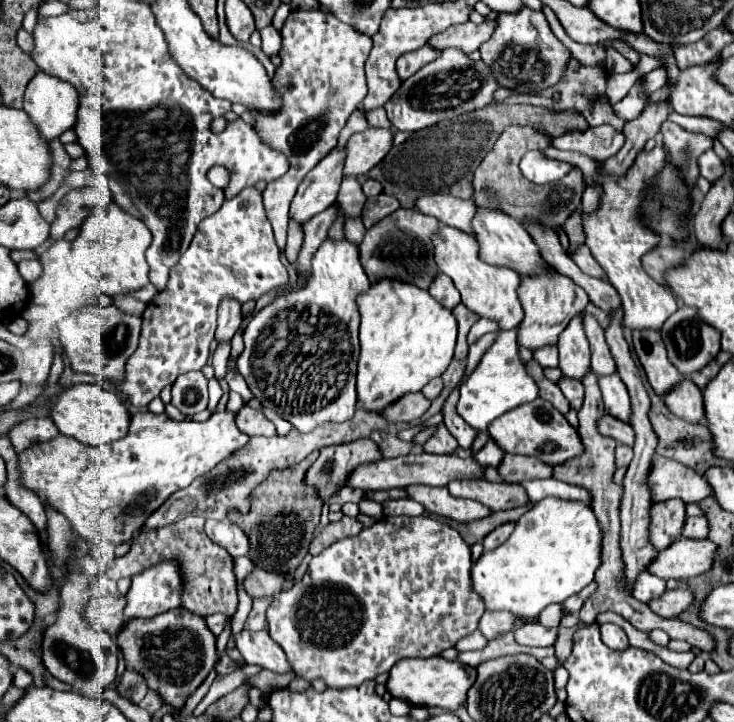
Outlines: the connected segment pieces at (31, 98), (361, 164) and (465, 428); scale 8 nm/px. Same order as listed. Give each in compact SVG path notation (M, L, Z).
M38 72L26 88L26 96L24 96L24 112L32 118L32 122L38 126L40 134L46 140L54 140L58 138L64 130L72 128L72 124L76 122L76 104L78 104L80 96L76 92L76 88L72 88L72 84L64 82L64 80L56 80L56 76L48 76L46 72Z
M368 128L352 134L346 144L344 176L366 176L392 148L392 132L386 128Z
M458 384L454 390L450 390L446 402L442 404L442 416L444 416L446 428L448 428L450 434L458 440L458 444L460 444L462 448L470 448L470 446L472 446L472 440L474 440L474 436L476 436L476 430L472 430L472 428L460 418L460 414L456 412L456 400L458 400L458 396L460 396L460 384Z

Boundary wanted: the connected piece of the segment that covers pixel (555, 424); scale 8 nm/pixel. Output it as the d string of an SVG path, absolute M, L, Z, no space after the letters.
M536 398L530 404L522 404L520 408L514 408L512 412L496 418L488 428L488 434L494 438L494 442L504 452L536 456L550 466L576 458L584 450L578 430L574 426L570 426L570 422L556 408L552 408L552 404L548 404L546 400L540 400L540 398Z

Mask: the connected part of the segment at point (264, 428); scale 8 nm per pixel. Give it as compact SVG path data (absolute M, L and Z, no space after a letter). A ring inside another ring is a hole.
M242 406L236 414L236 426L244 430L248 436L274 436L276 428L274 424L258 410L250 406Z

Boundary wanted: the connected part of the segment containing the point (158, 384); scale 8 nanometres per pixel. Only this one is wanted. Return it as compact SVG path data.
M254 186L244 188L238 196L226 200L222 208L208 216L204 222L200 222L198 232L190 244L190 248L180 256L178 264L170 270L170 282L168 286L156 294L156 298L148 304L144 316L142 316L142 334L140 334L140 346L130 356L126 364L126 378L124 382L116 384L118 390L128 394L130 402L134 406L146 406L152 398L160 394L160 390L168 384L174 384L174 380L182 372L200 370L208 362L210 354L210 342L216 332L216 308L218 302L224 296L232 296L238 302L258 300L260 294L282 286L288 282L288 272L280 260L272 226L268 224L264 204L262 204L262 192Z

